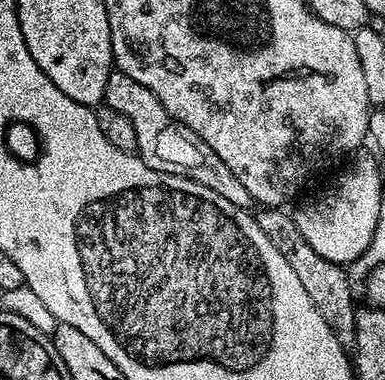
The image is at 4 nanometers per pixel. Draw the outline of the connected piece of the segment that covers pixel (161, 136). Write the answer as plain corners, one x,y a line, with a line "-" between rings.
111,71
108,75
108,83
104,87
104,104
112,107
112,111
120,111
120,115
132,122
132,128
136,131
136,153
142,158
142,162
161,173
176,175
184,179
192,179
200,183
200,187
208,187
208,191
216,191
216,195
228,199
237,209
249,210
252,202
248,191
244,191
244,183
228,171
224,159
192,131
184,123
180,123
168,111
164,111
164,103
144,87
144,83
136,83
129,75
117,71

